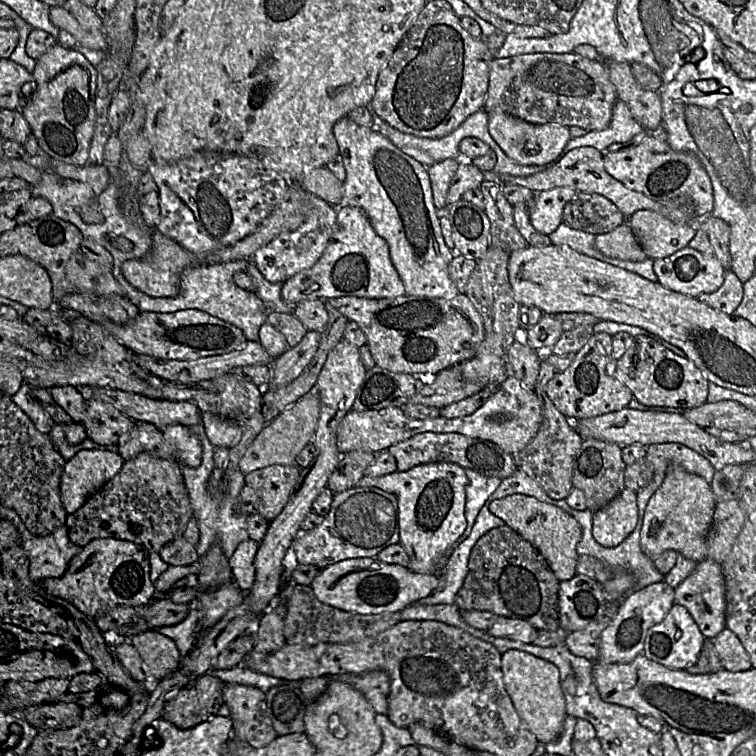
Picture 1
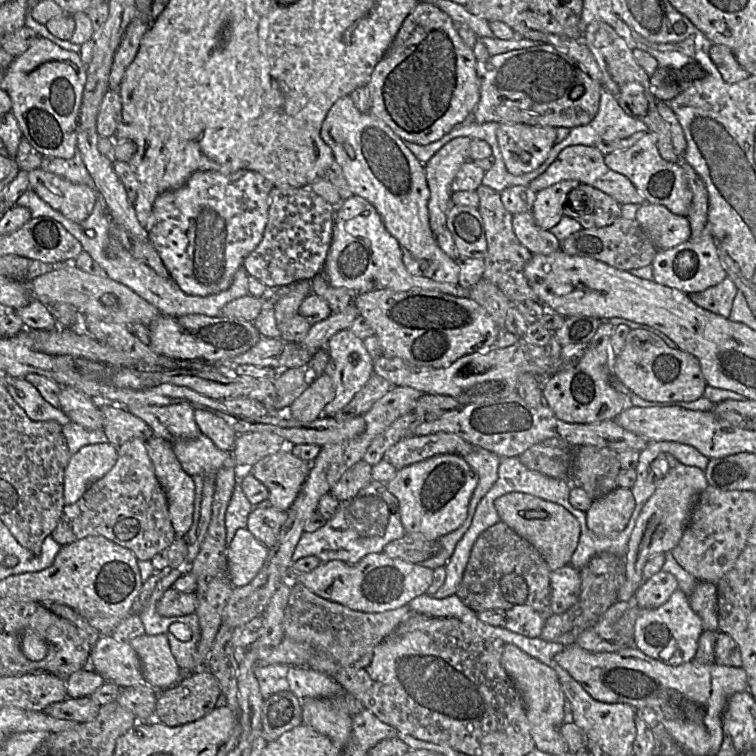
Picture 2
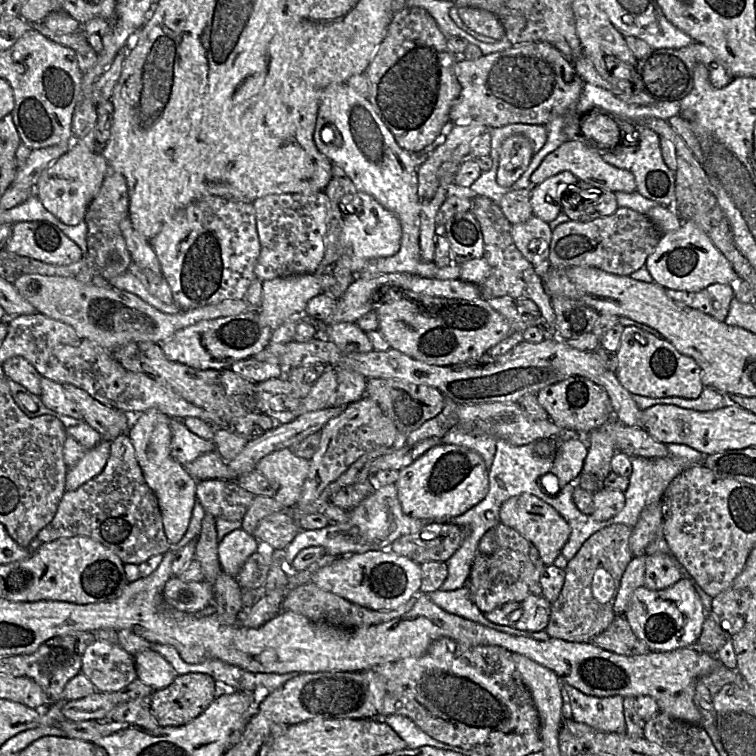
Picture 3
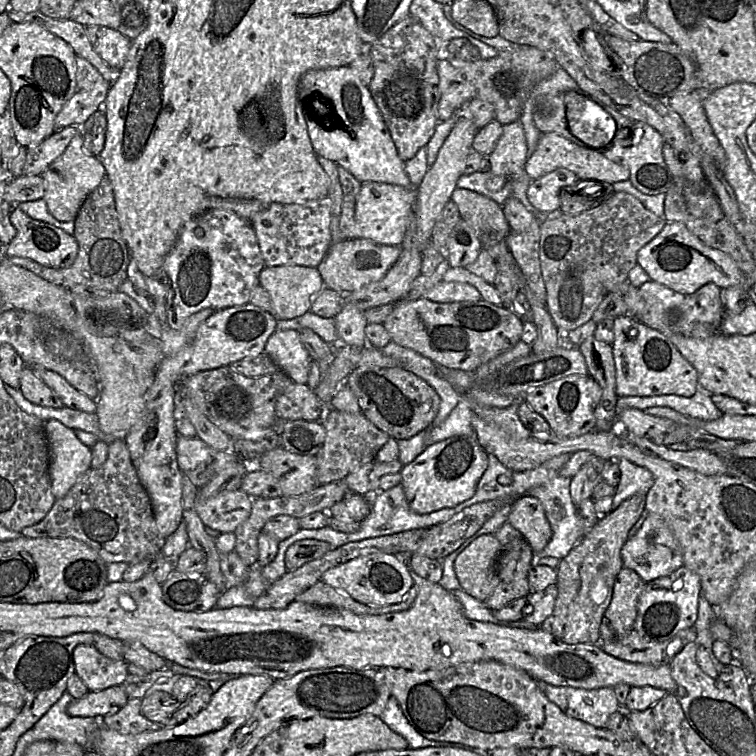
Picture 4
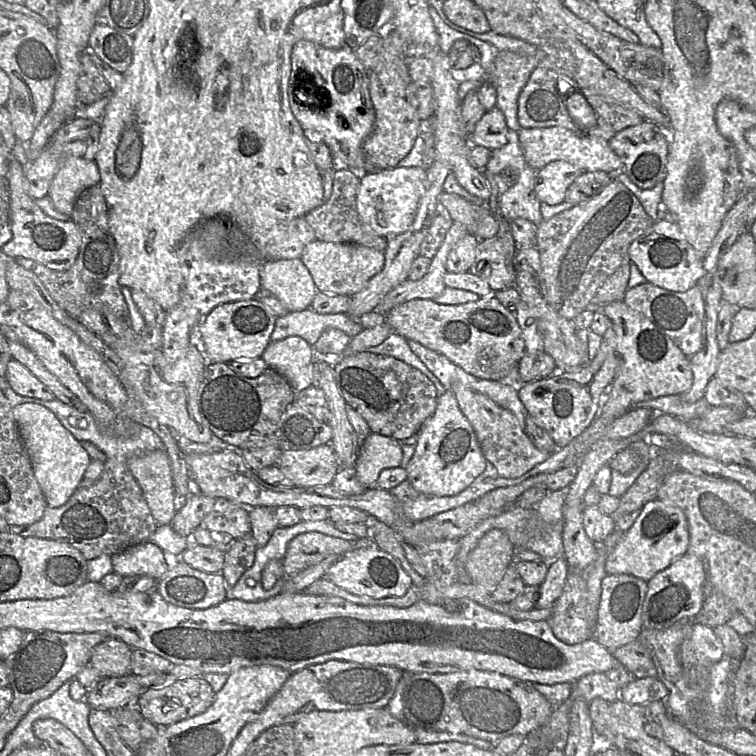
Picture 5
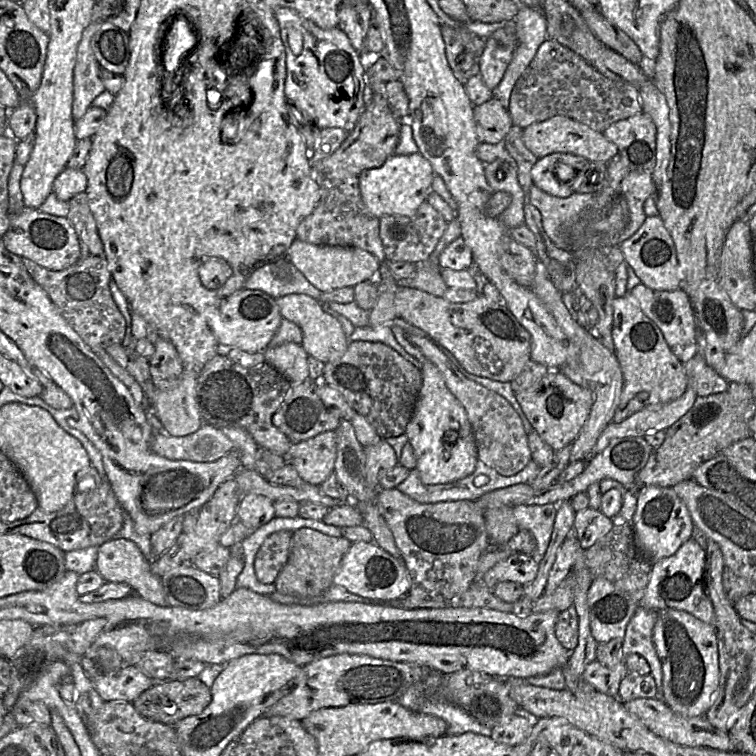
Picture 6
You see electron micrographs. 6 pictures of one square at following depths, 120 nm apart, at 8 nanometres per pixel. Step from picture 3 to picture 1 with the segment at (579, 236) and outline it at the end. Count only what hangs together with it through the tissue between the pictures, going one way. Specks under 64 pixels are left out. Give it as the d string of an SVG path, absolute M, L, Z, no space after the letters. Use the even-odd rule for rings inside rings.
M627 222L608 233L595 235L595 246L607 257L630 262L643 262L647 259Z

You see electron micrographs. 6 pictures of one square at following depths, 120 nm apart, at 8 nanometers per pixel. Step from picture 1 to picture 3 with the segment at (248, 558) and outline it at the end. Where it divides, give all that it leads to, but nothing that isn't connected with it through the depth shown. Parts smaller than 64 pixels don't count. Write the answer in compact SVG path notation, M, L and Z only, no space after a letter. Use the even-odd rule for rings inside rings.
M242 528L228 533L218 544L219 560L223 572L236 577L246 560L262 549L261 543Z

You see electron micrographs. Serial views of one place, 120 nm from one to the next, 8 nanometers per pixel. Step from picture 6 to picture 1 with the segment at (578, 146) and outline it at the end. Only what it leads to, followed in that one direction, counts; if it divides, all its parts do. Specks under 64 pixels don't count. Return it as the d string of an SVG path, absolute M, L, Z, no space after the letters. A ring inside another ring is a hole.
M591 146L578 147L567 152L556 164L554 164L552 167L549 167L541 172L528 175L528 176L511 176L511 175L498 175L494 173L492 170L492 171L483 172L484 180L499 182L502 185L510 185L510 184L520 185L532 190L534 193L539 193L539 192L550 190L556 187L567 186L567 187L571 187L575 189L578 192L596 193L596 194L600 194L606 197L613 204L617 206L617 208L622 212L625 218L629 218L634 212L638 210L652 210L662 215L663 217L667 218L668 220L670 220L671 222L675 224L686 224L685 218L675 219L671 216L671 209L677 209L677 208L671 208L670 206L666 206L660 202L656 202L640 192L631 190L630 188L625 186L623 183L621 183L620 181L612 177L606 171L604 167L603 154L604 154L603 152Z

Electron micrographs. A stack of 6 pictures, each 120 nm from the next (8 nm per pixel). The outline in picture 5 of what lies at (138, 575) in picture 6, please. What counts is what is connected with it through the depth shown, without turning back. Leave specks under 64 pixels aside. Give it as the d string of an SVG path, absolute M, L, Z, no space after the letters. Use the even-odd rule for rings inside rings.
M150 541L112 555L111 563L113 572L123 577L147 575L160 580L169 569L163 550Z

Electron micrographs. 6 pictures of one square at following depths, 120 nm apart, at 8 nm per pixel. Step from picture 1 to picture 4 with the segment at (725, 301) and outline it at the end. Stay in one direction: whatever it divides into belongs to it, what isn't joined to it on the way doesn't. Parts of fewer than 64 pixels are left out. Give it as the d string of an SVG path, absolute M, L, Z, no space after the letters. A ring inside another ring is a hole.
M649 281L638 288L646 302L645 313L635 315L640 322L653 328L665 336L682 334L694 338L706 338L717 333L724 318L722 289L708 283L692 294L681 294L668 287Z

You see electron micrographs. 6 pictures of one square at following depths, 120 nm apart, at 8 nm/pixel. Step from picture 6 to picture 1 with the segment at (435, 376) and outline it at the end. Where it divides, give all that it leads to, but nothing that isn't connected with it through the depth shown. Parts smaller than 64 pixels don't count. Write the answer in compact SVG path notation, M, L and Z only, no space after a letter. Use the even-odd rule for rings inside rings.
M436 462L385 476L364 475L356 487L377 487L396 496L399 510L399 543L409 556L408 569L416 573L439 576L446 564L445 552L466 529L466 485L465 469L454 463Z

